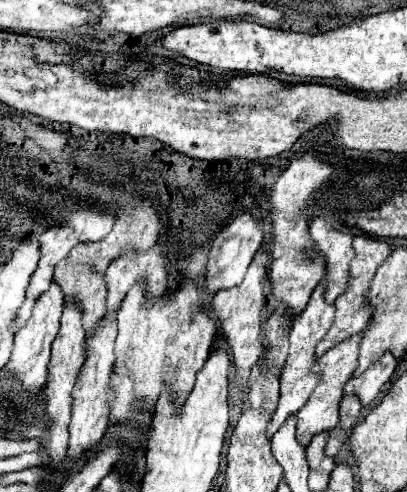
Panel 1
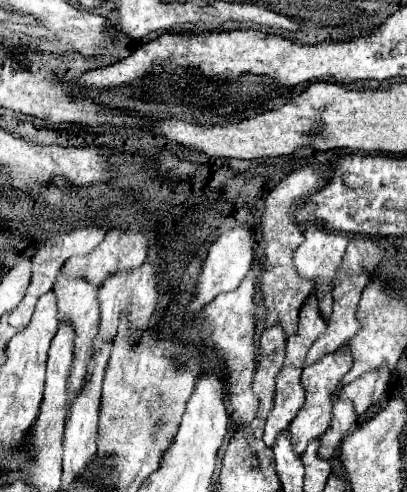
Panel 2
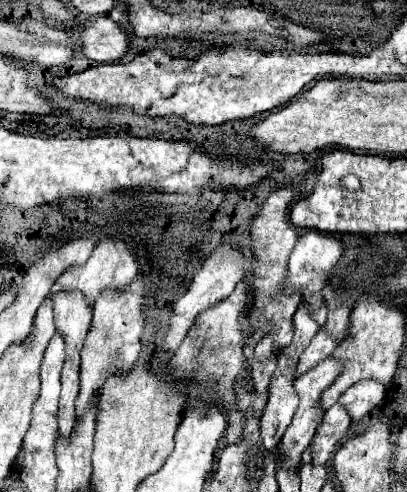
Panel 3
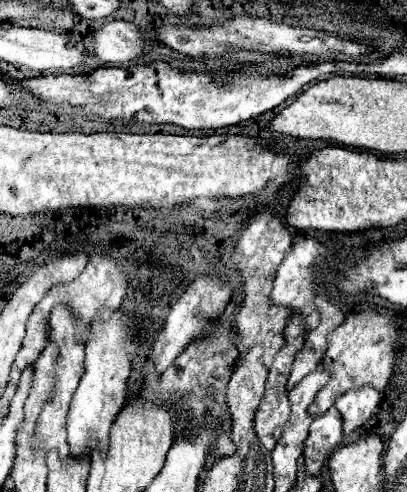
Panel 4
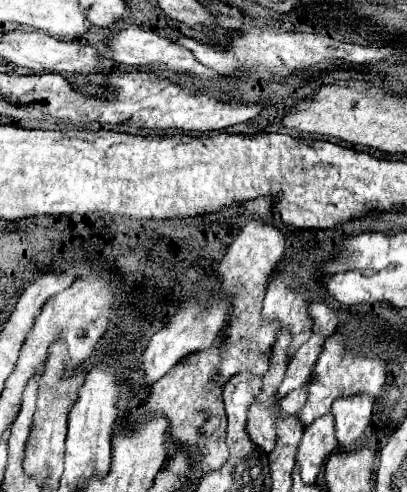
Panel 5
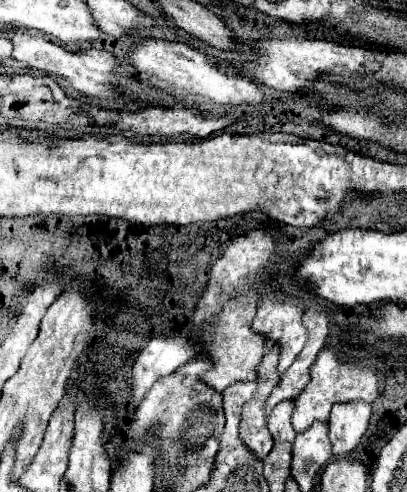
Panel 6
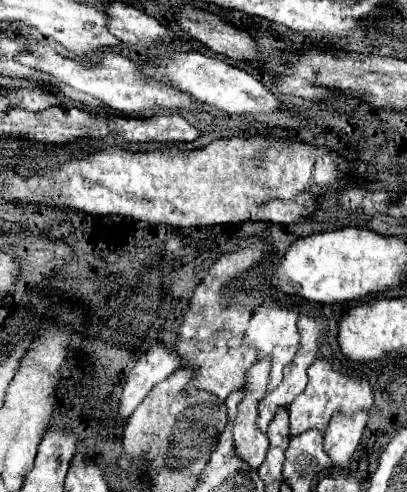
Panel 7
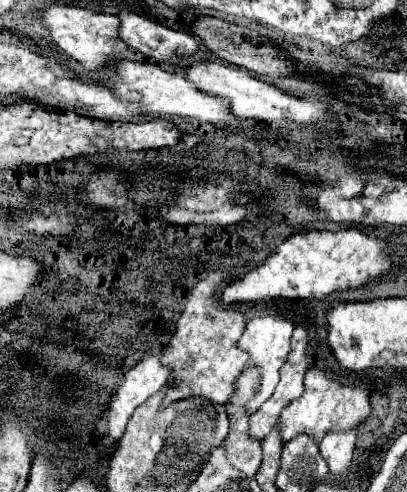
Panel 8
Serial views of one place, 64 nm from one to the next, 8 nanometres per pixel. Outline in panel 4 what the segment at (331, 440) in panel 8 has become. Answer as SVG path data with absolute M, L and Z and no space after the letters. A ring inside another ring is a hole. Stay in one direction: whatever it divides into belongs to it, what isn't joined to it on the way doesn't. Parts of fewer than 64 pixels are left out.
M374 386L354 388L338 396L334 406L340 410L344 418L344 432L350 434L356 428L364 426L370 420L372 410L380 404L380 400L382 400L382 392L376 390Z

